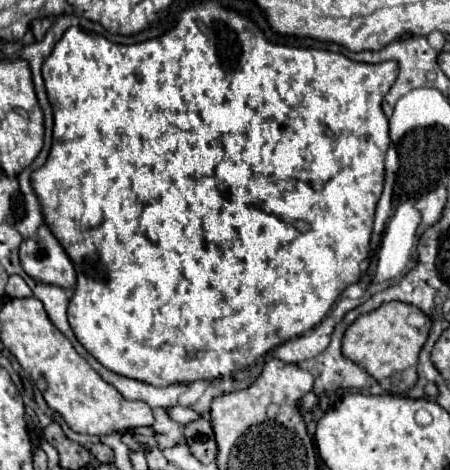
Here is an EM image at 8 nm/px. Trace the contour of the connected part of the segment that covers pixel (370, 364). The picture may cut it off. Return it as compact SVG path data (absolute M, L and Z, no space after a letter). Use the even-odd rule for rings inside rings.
M387 302L381 304L377 310L361 314L343 336L343 356L359 364L361 368L371 374L385 392L389 394L405 394L417 382L417 356L423 348L427 334L431 330L431 320L419 308L405 304L405 302ZM411 314L419 314L423 320L419 326L409 322Z

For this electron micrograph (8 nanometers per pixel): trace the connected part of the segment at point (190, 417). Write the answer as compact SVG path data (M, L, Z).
M183 406L169 408L169 414L171 414L171 418L173 418L175 422L179 422L179 424L189 424L189 422L201 418L199 412L195 412L195 410L191 410L191 408L183 408Z

